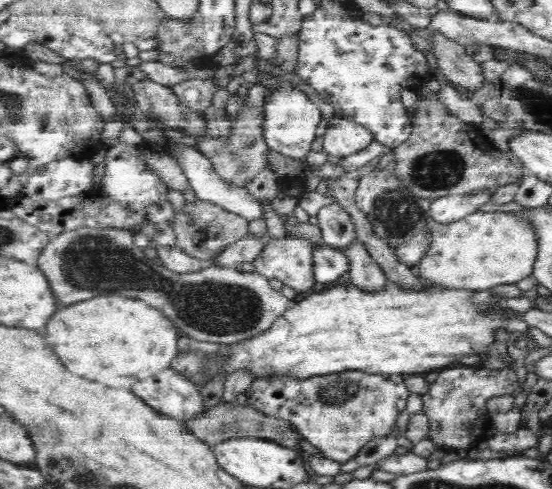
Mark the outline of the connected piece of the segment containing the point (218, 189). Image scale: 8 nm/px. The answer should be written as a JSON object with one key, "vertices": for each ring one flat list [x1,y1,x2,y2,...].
{"vertices":[[181,145,177,152,174,157,183,163,190,186,199,200,223,207,249,221,262,218,261,207,253,195,249,194,249,190,244,186,224,182,216,174,209,158,193,148]]}

